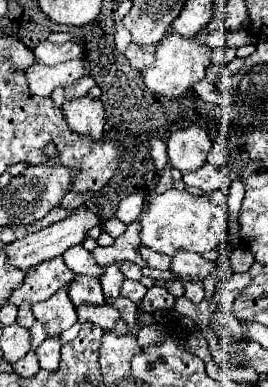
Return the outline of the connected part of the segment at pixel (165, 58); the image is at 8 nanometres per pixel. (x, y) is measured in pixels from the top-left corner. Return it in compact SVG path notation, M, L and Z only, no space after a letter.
M214 16L206 28L194 38L194 40L186 40L178 34L174 34L170 28L164 36L164 40L158 44L158 50L156 50L156 62L144 70L144 84L148 86L148 90L152 94L158 94L158 96L168 96L168 98L180 98L184 96L186 92L192 90L192 86L196 82L200 82L204 78L204 70L206 66L210 64L210 50L208 48L202 48L204 44L204 38L210 30L218 30L218 28L224 28L224 22L222 22L222 16Z

